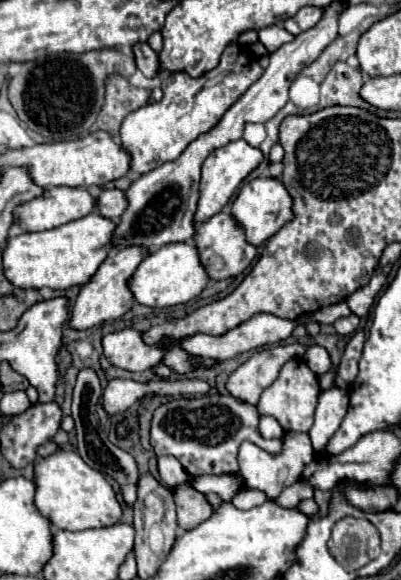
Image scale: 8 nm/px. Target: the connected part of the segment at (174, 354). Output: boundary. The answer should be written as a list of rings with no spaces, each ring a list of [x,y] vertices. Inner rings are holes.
[[[172,345],[172,347],[168,349],[168,353],[164,355],[162,363],[166,363],[170,369],[174,369],[174,371],[178,371],[178,373],[186,373],[186,371],[192,369],[192,365],[188,365],[186,359],[188,359],[188,353],[182,351],[178,345]]]

